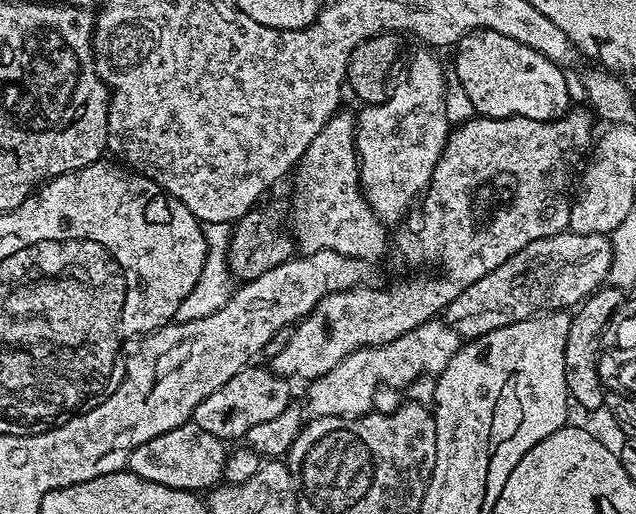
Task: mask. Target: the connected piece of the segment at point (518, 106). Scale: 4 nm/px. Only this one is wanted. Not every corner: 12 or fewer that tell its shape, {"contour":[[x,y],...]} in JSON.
{"contour":[[474,30],[452,69],[475,115],[548,122],[571,109],[563,67]]}

